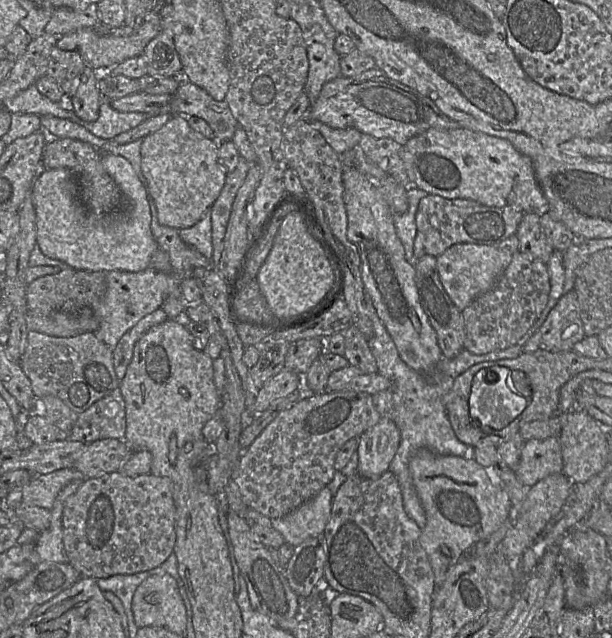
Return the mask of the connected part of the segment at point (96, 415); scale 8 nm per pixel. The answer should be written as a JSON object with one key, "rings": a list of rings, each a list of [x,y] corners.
{"rings":[[[118,387],[78,414],[67,439],[89,444],[106,438],[125,440],[125,433],[125,401]]]}

